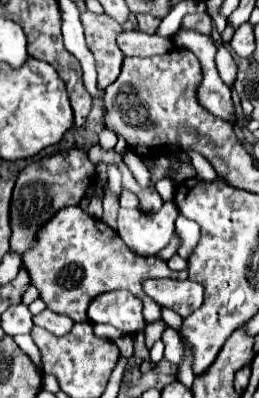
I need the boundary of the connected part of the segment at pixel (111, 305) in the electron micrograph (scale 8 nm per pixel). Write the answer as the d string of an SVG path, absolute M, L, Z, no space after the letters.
M116 290L100 294L88 308L88 318L92 322L112 324L126 334L134 334L144 328L143 303L128 290Z

